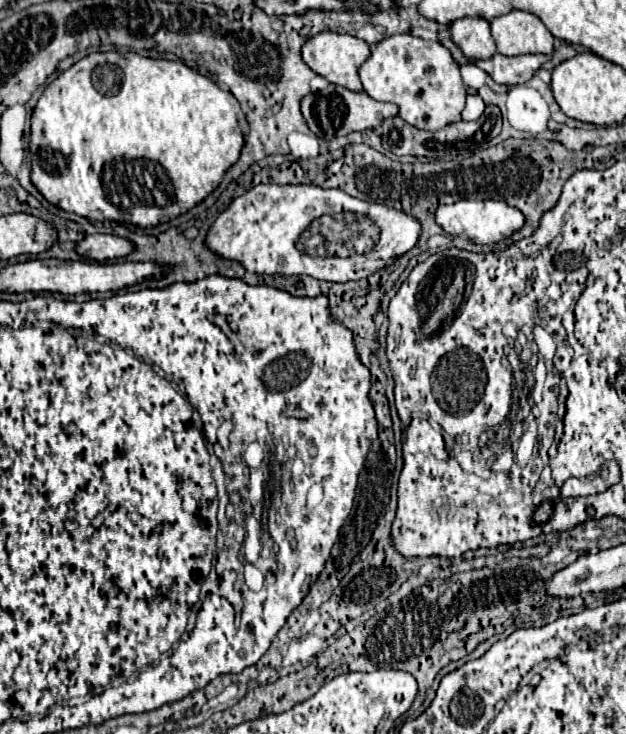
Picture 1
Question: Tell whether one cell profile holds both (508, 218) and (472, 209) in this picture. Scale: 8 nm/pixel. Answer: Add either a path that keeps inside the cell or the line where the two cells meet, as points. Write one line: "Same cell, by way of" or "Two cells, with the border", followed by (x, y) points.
Same cell, by way of (491, 213)

